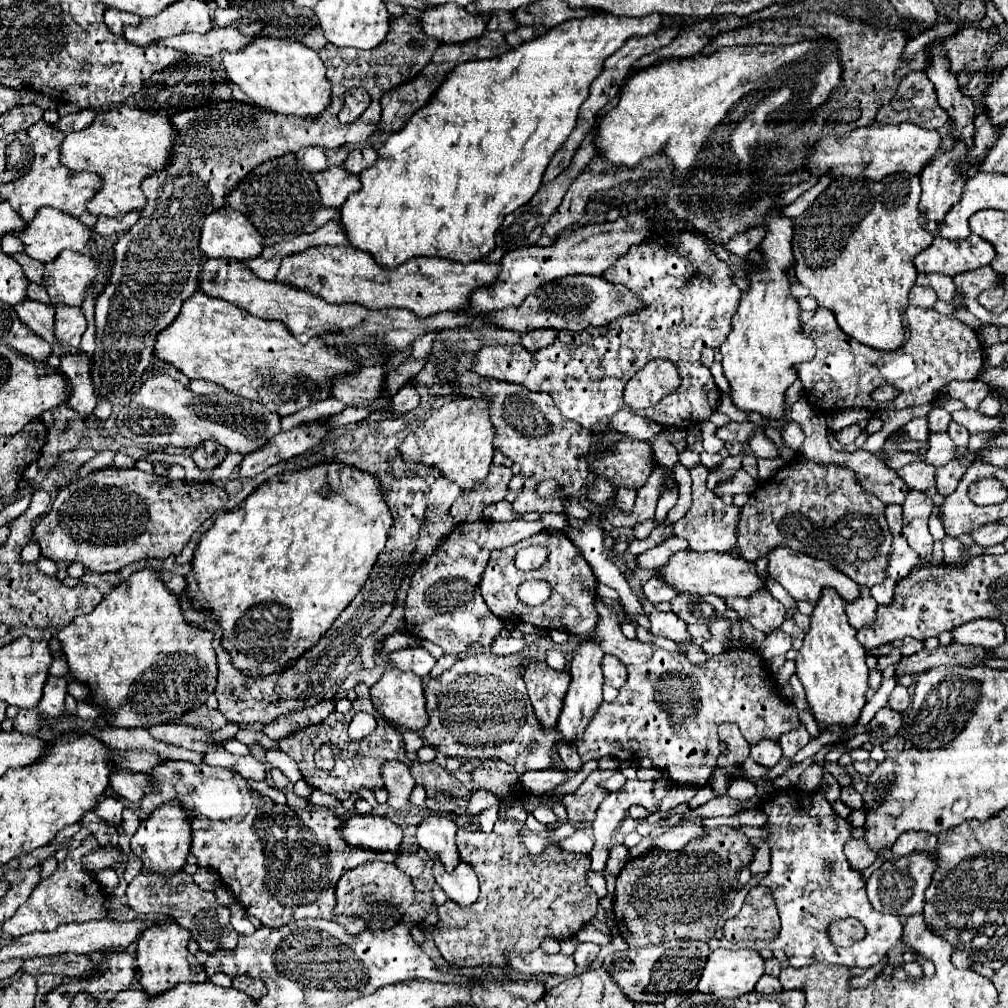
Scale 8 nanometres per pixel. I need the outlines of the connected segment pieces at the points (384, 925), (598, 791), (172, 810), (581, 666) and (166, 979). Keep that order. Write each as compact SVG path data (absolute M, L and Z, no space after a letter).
M365 862L357 868L347 870L335 888L335 914L351 916L351 918L363 918L367 922L367 930L389 930L393 928L401 916L407 912L407 908L413 902L413 884L411 878L401 872L395 864L385 862Z
M595 770L587 776L587 780L573 794L567 794L563 798L569 820L573 820L573 822L593 822L599 804L609 794L609 790L603 788L601 780L603 780L601 772Z
M165 802L141 820L137 832L131 838L131 850L143 860L143 870L155 870L161 874L173 874L185 866L193 840L191 820L181 802Z
M581 642L575 652L573 652L573 660L571 660L571 684L569 684L569 690L567 690L567 696L565 696L565 702L563 702L563 710L561 710L561 716L557 720L557 730L561 732L563 740L565 742L573 742L581 732L585 732L587 724L591 722L591 718L595 716L597 708L601 706L603 702L603 696L601 696L601 686L603 686L603 672L601 672L601 662L603 658L603 652L601 648L597 648L595 644L591 642Z
M167 918L165 922L157 922L149 926L147 930L143 930L141 938L137 940L135 958L137 958L137 968L141 972L139 982L145 992L155 996L157 992L163 992L165 988L173 988L173 984L179 984L179 982L205 982L207 980L203 966L195 960L195 956L187 952L189 938L191 938L189 930L181 928L177 920L173 918Z

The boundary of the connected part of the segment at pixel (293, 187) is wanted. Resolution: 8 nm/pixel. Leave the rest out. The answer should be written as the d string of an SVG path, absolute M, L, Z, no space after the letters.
M295 154L279 156L271 160L271 164L261 164L255 168L239 188L235 188L227 196L227 204L241 214L245 214L253 226L273 242L291 240L293 236L315 232L327 220L339 220L339 210L321 208L321 200L317 200L317 188L309 178L309 172L301 168L295 160Z

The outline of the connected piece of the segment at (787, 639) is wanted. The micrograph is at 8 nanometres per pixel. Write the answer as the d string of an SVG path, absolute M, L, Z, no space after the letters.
M779 628L775 632L771 632L765 642L761 644L761 656L765 660L771 660L773 656L779 656L779 654L785 654L787 650L791 650L791 636L781 632Z

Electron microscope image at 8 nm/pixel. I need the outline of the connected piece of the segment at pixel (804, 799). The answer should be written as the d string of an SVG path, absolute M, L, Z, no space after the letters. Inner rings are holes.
M793 786L773 790L767 798L763 798L759 810L767 816L767 822L759 828L767 834L765 842L771 846L771 868L763 880L749 880L743 886L731 908L721 916L721 922L733 918L741 910L741 904L753 886L763 884L773 892L781 918L781 930L773 940L745 940L741 946L755 950L781 948L793 968L811 966L815 962L861 968L875 966L903 936L903 926L897 916L877 912L867 900L863 872L853 870L843 852L845 844L853 838L853 826L849 820L841 818L833 810L825 798L825 790L803 792ZM839 916L855 916L861 920L867 928L867 936L851 948L833 946L827 936L827 926Z

